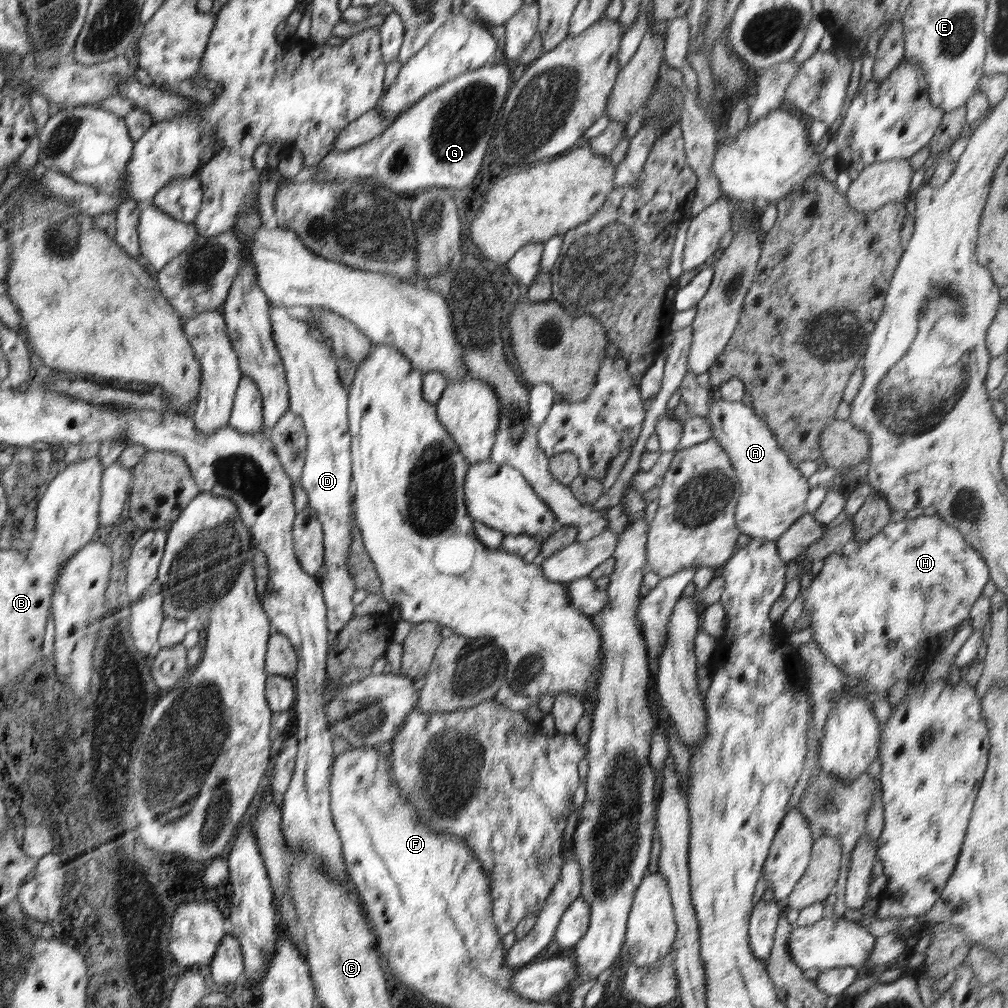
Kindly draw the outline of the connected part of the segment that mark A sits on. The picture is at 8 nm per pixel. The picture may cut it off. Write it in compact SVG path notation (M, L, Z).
M718 388L711 390L715 400L709 397L709 413L705 418L712 424L712 438L728 453L741 486L735 510L736 526L752 539L776 541L806 513L806 499L811 489L808 479L779 447L775 435L767 428L763 417L755 413L753 405L748 406L741 400L724 400Z

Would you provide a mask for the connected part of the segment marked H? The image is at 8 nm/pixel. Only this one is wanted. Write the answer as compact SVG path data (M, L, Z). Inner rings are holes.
M919 515L914 519L903 519L891 521L870 540L851 539L843 547L835 550L824 558L824 565L816 577L811 577L812 583L804 593L804 611L810 614L810 628L813 630L813 642L822 650L822 654L830 662L833 662L842 672L849 677L860 674L862 676L862 687L867 687L870 692L885 692L888 695L892 685L900 678L913 677L913 668L928 654L928 642L930 638L937 636L940 632L952 630L958 627L963 620L968 619L976 600L981 598L984 586L989 582L989 571L983 556L971 544L968 544L962 533L950 526L940 515Z

